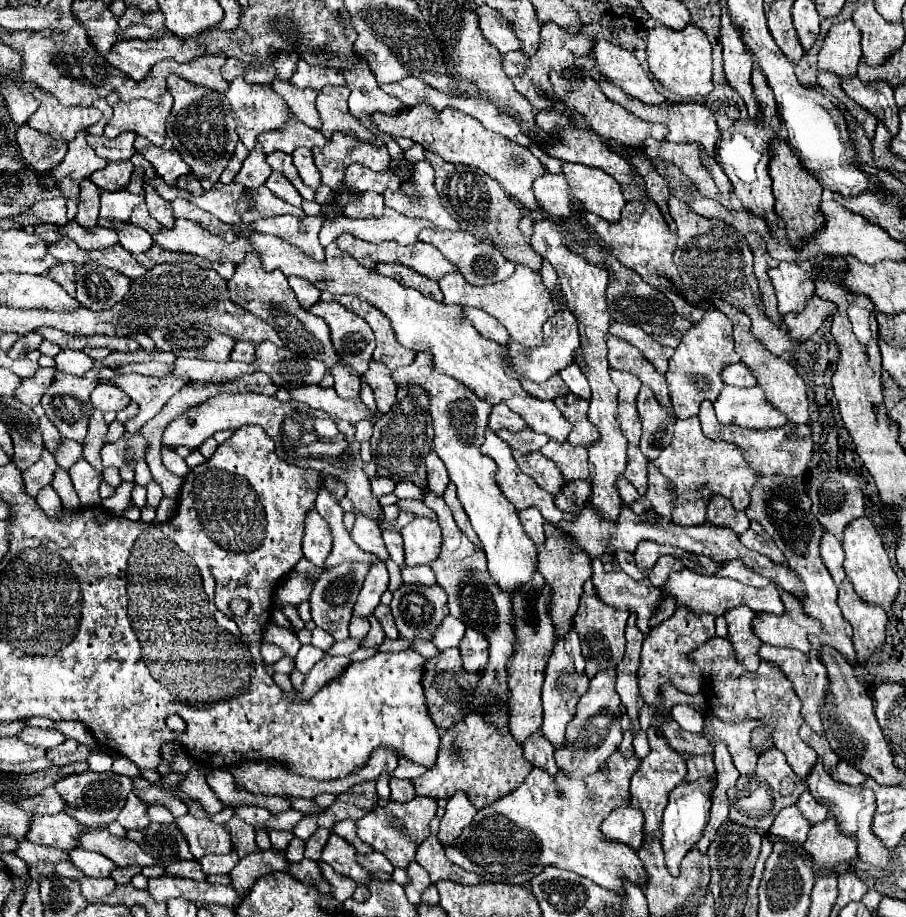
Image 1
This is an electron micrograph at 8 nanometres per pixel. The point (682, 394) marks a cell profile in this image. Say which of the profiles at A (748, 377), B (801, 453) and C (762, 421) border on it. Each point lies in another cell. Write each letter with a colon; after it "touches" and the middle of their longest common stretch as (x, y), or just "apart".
A: touches (724, 367)
B: touches (702, 404)
C: touches (719, 394)

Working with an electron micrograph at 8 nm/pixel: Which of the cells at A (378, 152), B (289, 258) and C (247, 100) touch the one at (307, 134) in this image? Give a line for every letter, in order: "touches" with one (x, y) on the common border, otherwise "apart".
A: touches (320, 146)
B: apart
C: touches (272, 129)

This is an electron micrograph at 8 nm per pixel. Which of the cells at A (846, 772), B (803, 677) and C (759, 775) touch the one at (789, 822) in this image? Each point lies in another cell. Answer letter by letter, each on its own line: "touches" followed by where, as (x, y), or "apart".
A: apart
B: apart
C: touches (777, 814)

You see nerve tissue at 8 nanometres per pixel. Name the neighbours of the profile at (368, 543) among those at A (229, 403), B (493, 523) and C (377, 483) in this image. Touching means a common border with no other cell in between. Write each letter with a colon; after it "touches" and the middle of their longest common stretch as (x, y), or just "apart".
A: touches (359, 510)
B: apart
C: apart

